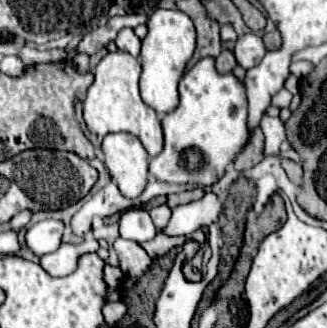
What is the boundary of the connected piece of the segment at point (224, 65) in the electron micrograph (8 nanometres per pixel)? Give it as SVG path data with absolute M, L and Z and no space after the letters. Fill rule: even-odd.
M222 49L222 53L216 57L216 67L218 67L218 71L222 71L222 73L230 73L236 65L238 65L238 63L236 63L236 57L234 57L234 53L228 51L228 49Z

